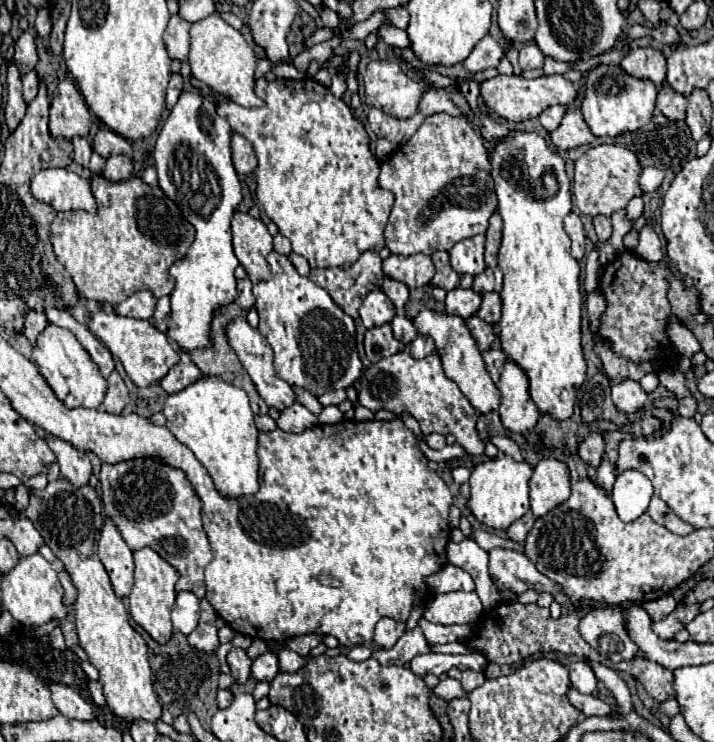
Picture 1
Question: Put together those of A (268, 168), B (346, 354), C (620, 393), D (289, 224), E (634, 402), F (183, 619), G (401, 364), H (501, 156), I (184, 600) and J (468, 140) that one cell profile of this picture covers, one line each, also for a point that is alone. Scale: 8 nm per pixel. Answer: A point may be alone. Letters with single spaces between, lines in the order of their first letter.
A D
B
C E
F I
G
H
J

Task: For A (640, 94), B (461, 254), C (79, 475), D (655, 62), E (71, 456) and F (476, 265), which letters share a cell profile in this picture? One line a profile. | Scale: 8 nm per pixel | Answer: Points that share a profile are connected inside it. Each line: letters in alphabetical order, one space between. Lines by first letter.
A
B F
C E
D

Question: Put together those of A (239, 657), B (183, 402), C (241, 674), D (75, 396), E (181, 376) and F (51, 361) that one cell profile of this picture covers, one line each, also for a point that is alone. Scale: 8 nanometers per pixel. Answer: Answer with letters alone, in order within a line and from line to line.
A C
B
D F
E

